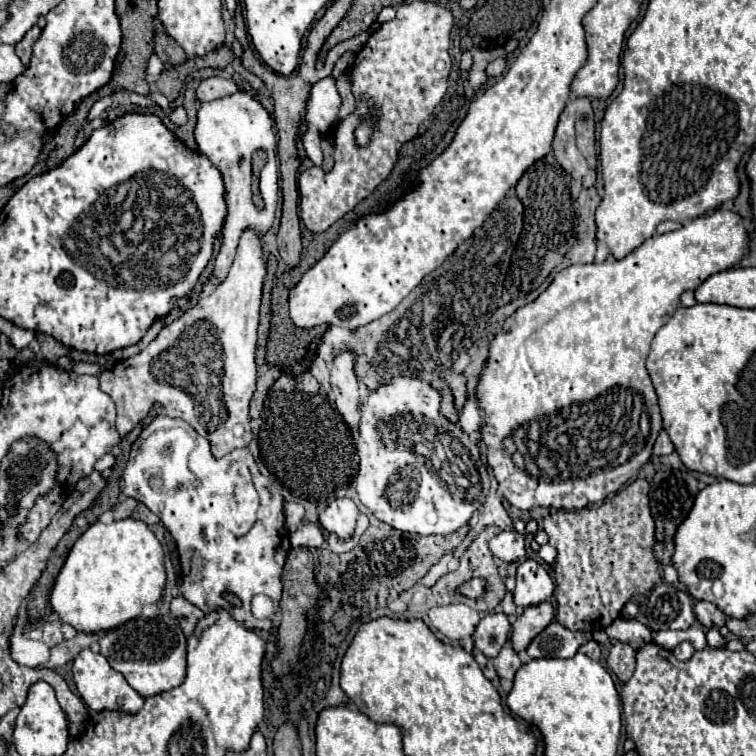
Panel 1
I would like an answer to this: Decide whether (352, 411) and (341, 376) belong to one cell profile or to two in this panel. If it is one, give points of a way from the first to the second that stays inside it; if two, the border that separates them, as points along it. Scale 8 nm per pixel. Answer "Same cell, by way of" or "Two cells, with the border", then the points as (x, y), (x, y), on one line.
Same cell, by way of (350, 394)

